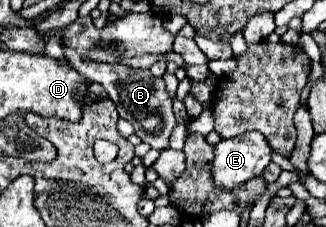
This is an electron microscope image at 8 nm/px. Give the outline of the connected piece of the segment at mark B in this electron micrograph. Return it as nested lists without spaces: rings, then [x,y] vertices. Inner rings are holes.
[[[65,49],[65,59],[83,77],[103,85],[103,89],[115,103],[119,117],[133,125],[135,135],[143,143],[147,143],[151,149],[157,149],[159,153],[169,149],[169,137],[171,137],[177,121],[173,115],[173,97],[167,93],[165,81],[161,77],[151,75],[149,69],[131,69],[121,63],[95,63],[95,61],[79,55],[77,51],[67,51],[67,49]]]

